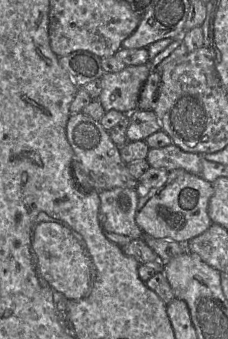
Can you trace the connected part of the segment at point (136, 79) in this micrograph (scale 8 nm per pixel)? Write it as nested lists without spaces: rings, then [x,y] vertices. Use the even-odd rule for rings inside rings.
[[[147,64],[126,66],[114,73],[105,73],[101,78],[102,92],[98,97],[106,111],[116,110],[130,114],[138,109],[140,91],[150,74]]]

